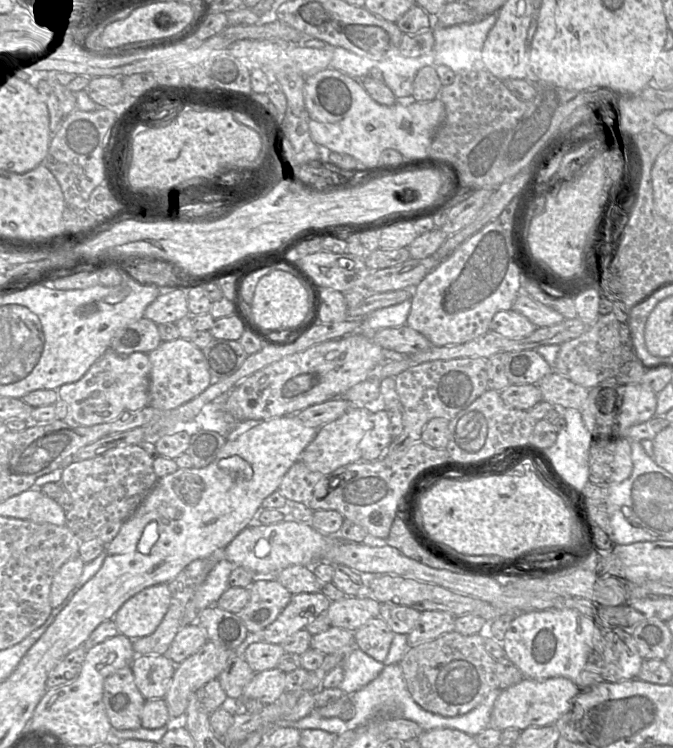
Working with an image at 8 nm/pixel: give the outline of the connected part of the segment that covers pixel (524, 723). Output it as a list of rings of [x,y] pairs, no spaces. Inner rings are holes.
[[[526,678],[500,692],[493,705],[489,727],[501,731],[513,728],[523,731],[529,727],[556,724],[573,706],[582,690],[580,685],[567,678]]]

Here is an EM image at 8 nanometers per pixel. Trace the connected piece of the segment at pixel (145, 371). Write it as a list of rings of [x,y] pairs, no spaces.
[[[108,350],[81,379],[58,388],[58,398],[68,405],[68,413],[64,420],[79,426],[96,425],[114,421],[126,412],[148,406],[150,371],[148,354],[135,352],[119,355]]]

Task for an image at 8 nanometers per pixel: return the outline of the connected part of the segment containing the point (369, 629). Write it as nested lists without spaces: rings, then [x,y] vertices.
[[[380,617],[368,620],[354,631],[355,646],[377,661],[388,655],[395,633]]]

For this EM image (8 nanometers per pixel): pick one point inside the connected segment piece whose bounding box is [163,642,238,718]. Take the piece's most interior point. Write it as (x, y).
(209, 661)

